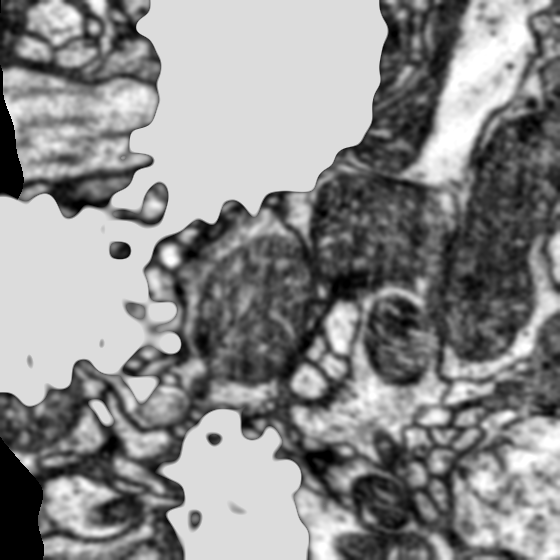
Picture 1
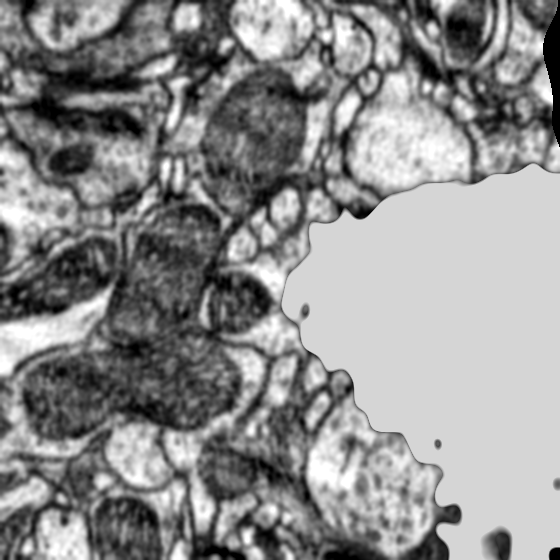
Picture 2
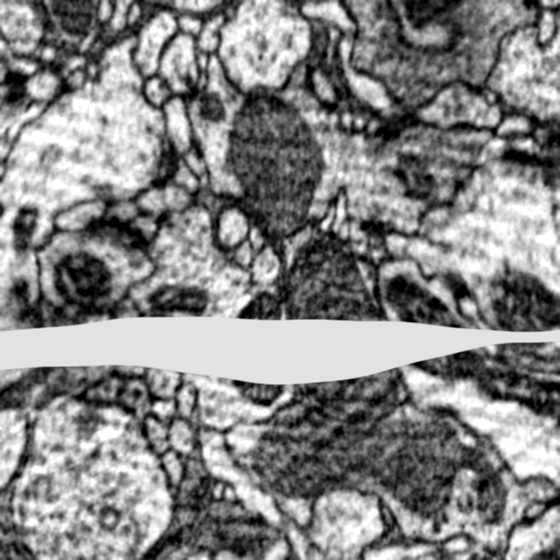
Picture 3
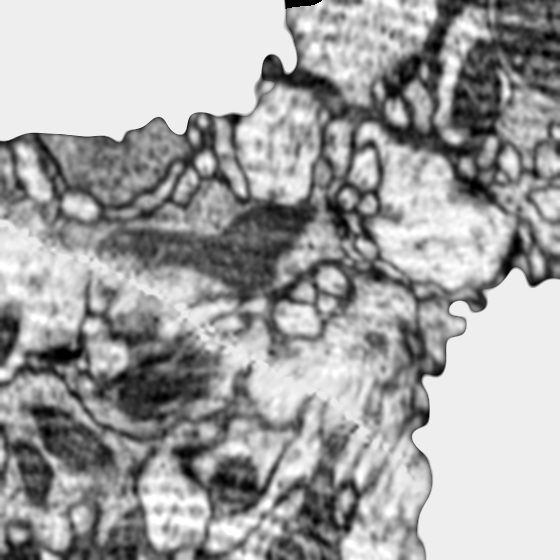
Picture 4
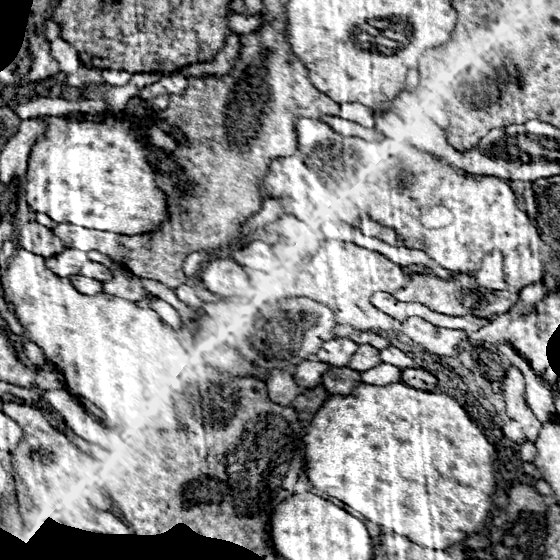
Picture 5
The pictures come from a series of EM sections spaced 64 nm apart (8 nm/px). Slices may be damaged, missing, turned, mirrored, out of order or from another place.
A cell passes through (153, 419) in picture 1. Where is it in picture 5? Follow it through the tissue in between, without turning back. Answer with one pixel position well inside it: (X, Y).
(96, 270)

